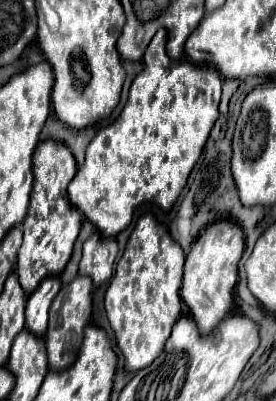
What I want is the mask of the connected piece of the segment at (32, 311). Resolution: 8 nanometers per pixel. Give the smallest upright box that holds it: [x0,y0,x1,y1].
[25,276,61,336]

